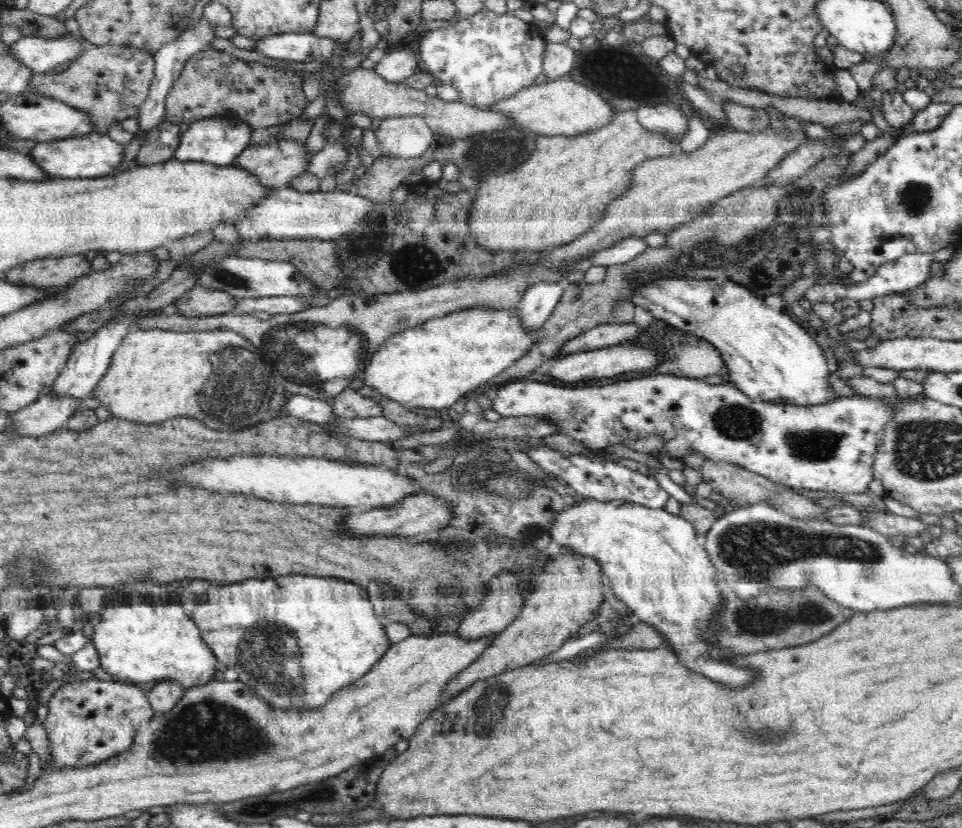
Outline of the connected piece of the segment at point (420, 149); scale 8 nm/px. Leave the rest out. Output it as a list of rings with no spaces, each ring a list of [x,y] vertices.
[[[419,116],[385,118],[375,132],[384,155],[414,158],[435,146],[433,130]]]

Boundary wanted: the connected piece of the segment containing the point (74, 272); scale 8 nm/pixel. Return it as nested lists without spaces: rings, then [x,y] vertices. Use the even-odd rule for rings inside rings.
[[[83,254],[40,258],[38,261],[8,269],[6,282],[14,285],[31,286],[34,289],[50,289],[73,282],[75,278],[86,275],[91,264]]]

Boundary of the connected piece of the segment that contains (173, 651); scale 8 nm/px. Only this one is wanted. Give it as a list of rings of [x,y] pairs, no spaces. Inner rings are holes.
[[[124,593],[108,594],[104,604],[102,619],[89,640],[99,653],[102,670],[128,683],[172,680],[183,690],[214,682],[218,659],[179,601],[156,604],[153,597]]]

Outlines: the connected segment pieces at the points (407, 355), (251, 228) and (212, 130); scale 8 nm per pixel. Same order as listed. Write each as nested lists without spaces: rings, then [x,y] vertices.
[[[516,306],[509,310],[454,310],[454,313],[432,318],[414,329],[401,331],[388,338],[370,355],[370,364],[364,370],[364,382],[366,386],[380,392],[384,398],[394,400],[398,404],[444,410],[456,404],[466,392],[479,390],[480,384],[486,384],[488,380],[510,368],[516,360],[520,360],[538,340],[540,330],[542,329],[530,332],[522,329]]]
[[[292,188],[274,190],[256,208],[248,212],[238,224],[238,236],[248,241],[270,239],[334,240],[362,226],[367,216],[377,207],[375,202],[358,196],[355,191],[298,192]]]
[[[217,118],[192,122],[187,130],[182,134],[173,158],[179,162],[204,162],[213,166],[231,166],[238,155],[250,146],[253,132],[245,123],[234,126]]]

